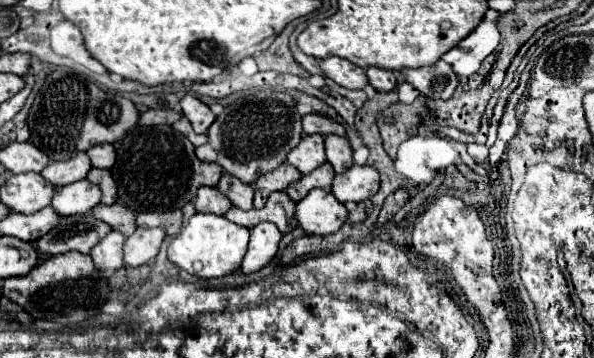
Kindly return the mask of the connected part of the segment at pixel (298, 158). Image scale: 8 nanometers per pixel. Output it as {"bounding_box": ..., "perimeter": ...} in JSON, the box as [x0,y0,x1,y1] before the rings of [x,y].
{"bounding_box":[287,134,327,174],"perimeter":[[[321,134],[303,136],[301,142],[295,146],[295,150],[289,152],[287,162],[293,164],[301,174],[313,172],[317,166],[327,162],[327,156],[325,156],[325,138]]]}

